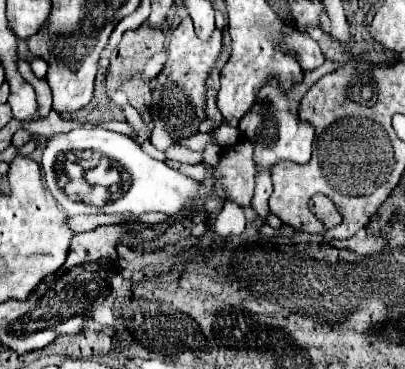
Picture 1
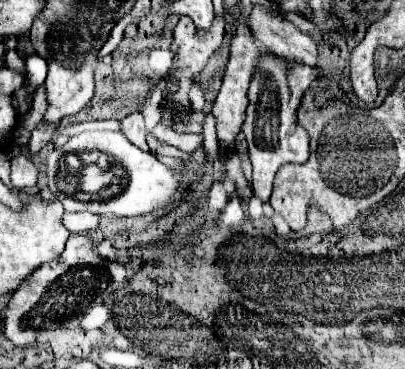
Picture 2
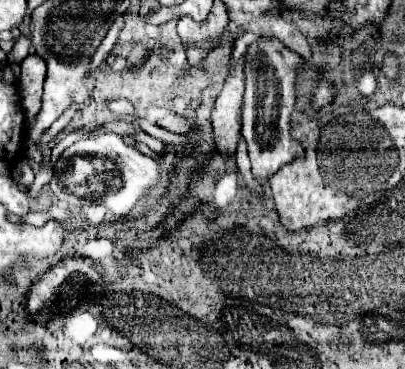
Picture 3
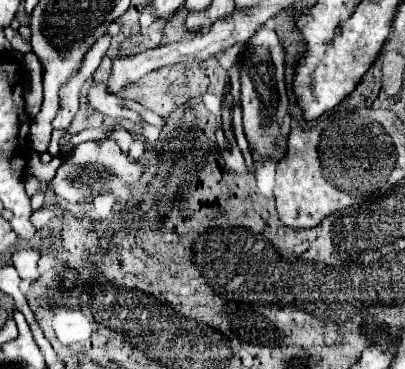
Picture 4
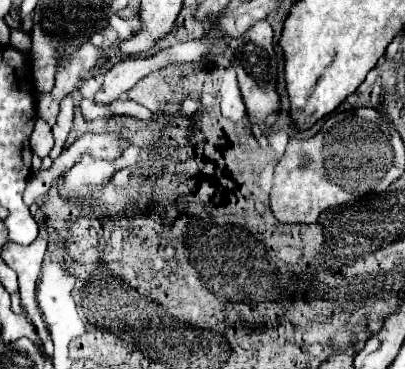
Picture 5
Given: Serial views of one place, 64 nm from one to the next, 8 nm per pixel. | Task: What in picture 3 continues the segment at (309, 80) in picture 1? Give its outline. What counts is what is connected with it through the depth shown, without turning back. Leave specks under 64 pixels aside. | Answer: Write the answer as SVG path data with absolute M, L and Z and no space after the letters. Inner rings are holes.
M276 38L256 40L248 50L242 136L246 138L248 154L252 160L252 176L260 186L270 176L274 176L280 166L304 158L304 146L290 134L290 116L296 104L296 80L304 68L304 60L284 48Z

